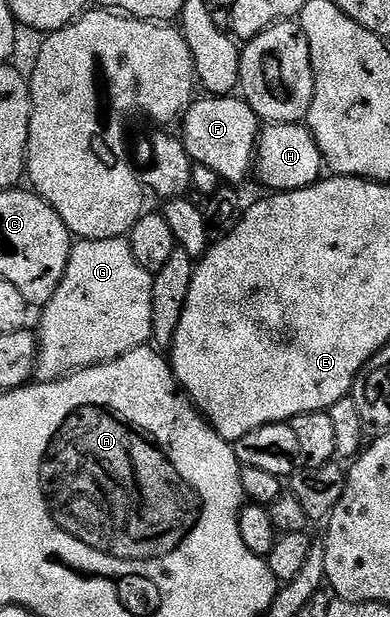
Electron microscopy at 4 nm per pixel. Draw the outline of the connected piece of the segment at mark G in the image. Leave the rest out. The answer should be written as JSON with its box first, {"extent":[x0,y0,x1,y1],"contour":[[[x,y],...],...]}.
{"extent":[35,239,154,381],"contour":[[[78,239],[71,250],[71,258],[67,262],[67,270],[63,274],[63,282],[59,282],[59,290],[55,290],[55,298],[47,302],[45,307],[40,309],[41,336],[39,332],[39,347],[35,357],[35,376],[38,381],[61,380],[80,368],[90,368],[96,364],[106,364],[108,360],[119,358],[136,348],[144,348],[152,341],[151,334],[151,294],[153,293],[154,273],[143,270],[139,262],[135,262],[135,254],[131,254],[131,246],[128,239],[119,240],[83,240]]]}

